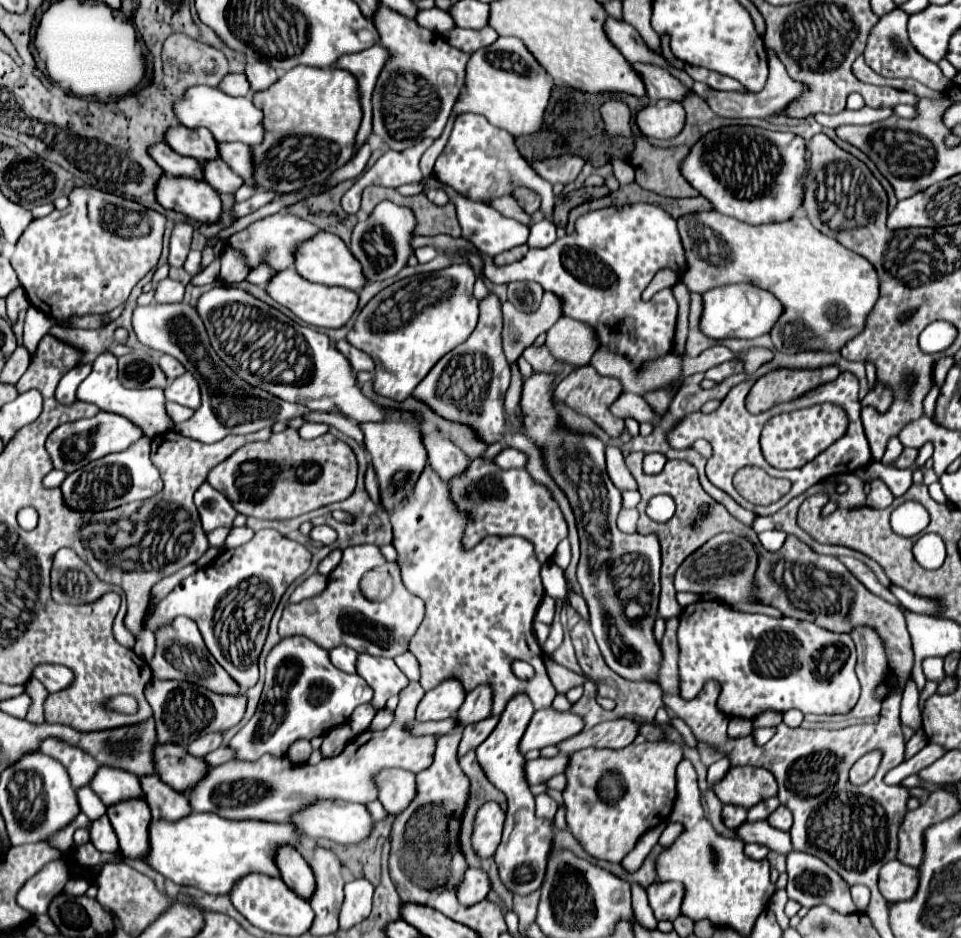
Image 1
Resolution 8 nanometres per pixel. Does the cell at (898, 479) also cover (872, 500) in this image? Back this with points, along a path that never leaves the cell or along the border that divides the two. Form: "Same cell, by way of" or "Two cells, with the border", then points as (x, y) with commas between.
Two cells, with the border (870, 483), (876, 477), (878, 479), (883, 480), (883, 482), (885, 482), (885, 484), (889, 487), (889, 490), (896, 497)

